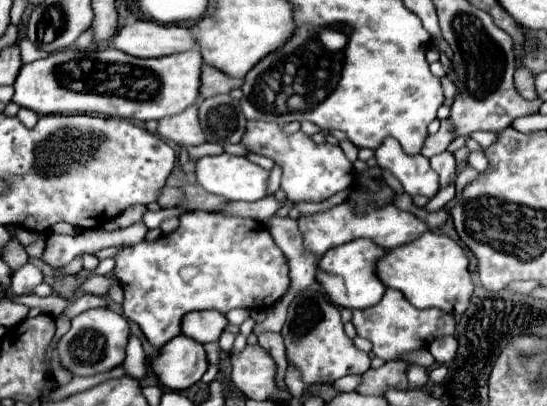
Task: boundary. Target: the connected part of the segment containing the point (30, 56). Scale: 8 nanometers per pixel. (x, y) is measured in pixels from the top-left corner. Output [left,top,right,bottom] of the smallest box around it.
[18,23,49,64]

